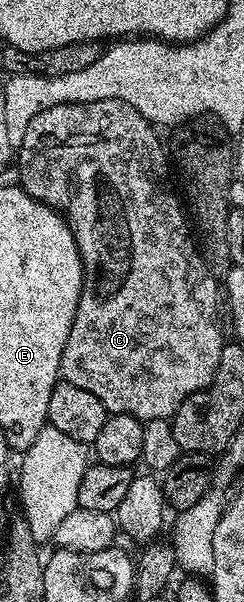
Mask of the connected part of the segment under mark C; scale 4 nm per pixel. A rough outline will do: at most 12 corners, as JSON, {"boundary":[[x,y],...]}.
{"boundary":[[120,99],[40,112],[22,189],[82,291],[60,378],[173,419],[224,345],[220,282]]}

